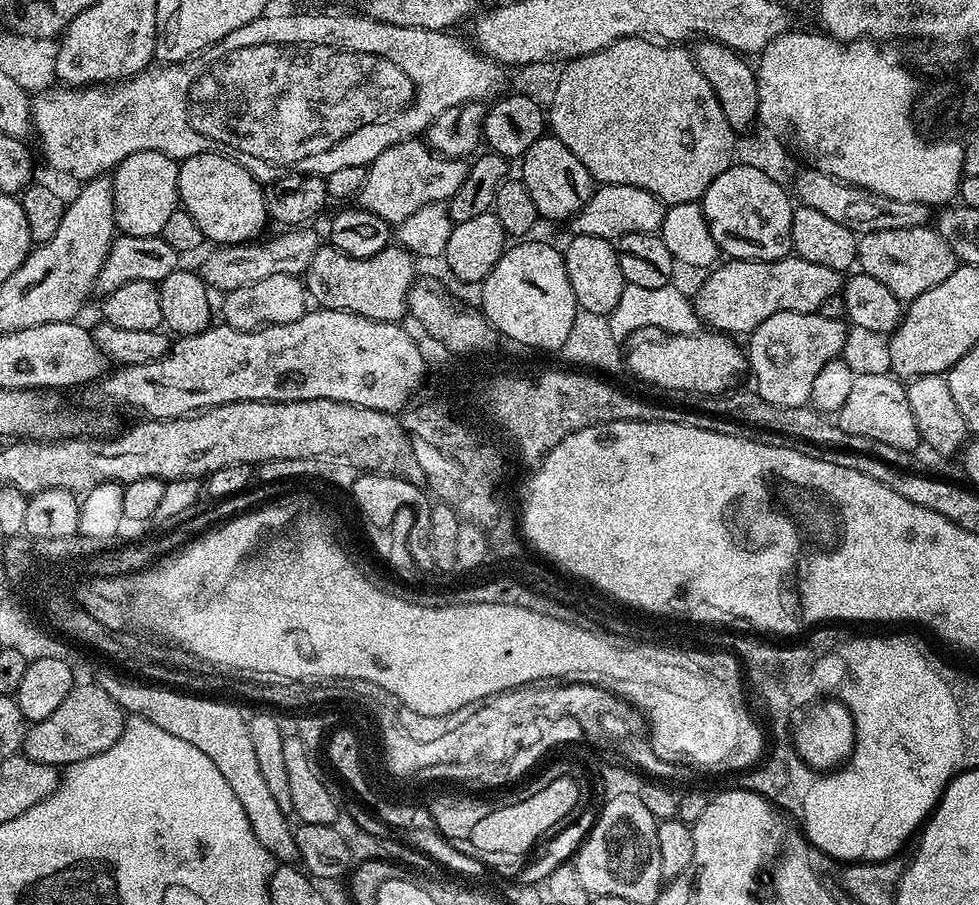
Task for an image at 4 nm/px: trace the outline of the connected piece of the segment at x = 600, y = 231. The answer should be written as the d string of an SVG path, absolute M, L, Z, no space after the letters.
M600 184L593 191L590 202L586 202L586 206L582 206L582 210L572 217L570 232L572 236L606 238L613 242L621 240L626 234L642 234L643 236L656 234L661 231L663 226L665 211L664 201L659 200L654 194L650 194L650 190L642 190L638 186L630 186L629 184Z

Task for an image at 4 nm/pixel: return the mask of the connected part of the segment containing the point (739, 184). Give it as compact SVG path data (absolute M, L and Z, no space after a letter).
M748 162L733 164L707 187L700 199L719 251L738 260L776 261L791 253L793 201L786 188L764 172L752 168Z

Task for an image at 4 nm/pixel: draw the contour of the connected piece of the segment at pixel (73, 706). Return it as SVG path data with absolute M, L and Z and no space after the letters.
M73 683L70 694L66 694L62 706L50 714L50 718L35 721L24 733L23 755L34 762L67 766L77 764L94 754L102 754L114 746L124 735L126 713L112 701L110 694L102 690L99 683Z

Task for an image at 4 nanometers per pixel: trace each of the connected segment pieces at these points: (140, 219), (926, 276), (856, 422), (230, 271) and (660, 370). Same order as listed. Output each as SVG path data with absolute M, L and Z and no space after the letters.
M142 150L138 154L130 154L124 159L110 176L117 229L126 236L159 236L162 226L166 226L166 222L170 219L170 214L174 214L178 210L180 199L179 173L180 165L177 161L154 150Z
M935 227L911 228L910 230L878 230L865 232L858 240L858 264L862 272L876 278L902 302L926 294L938 282L946 282L958 266L954 250L935 230Z
M887 371L882 374L856 375L854 386L850 386L850 394L846 397L842 410L835 413L834 423L846 430L846 434L862 434L862 438L886 442L886 446L894 446L894 450L915 453L916 447L921 447L922 444L918 422L914 422L914 410L910 410L907 387Z
M292 226L281 236L261 242L247 244L230 244L216 246L212 253L198 265L200 277L204 279L209 289L218 290L223 294L238 290L238 286L250 286L250 282L262 282L262 278L270 278L273 274L290 274L300 276L307 272L310 258L322 246L322 236L312 229L312 226Z
M657 330L635 332L626 344L626 368L638 379L648 384L657 384L660 388L669 388L672 392L727 392L741 383L740 375L746 372L745 349L741 345L739 348L732 340L735 339L731 335L715 330L699 330L690 336L668 335L667 332Z

